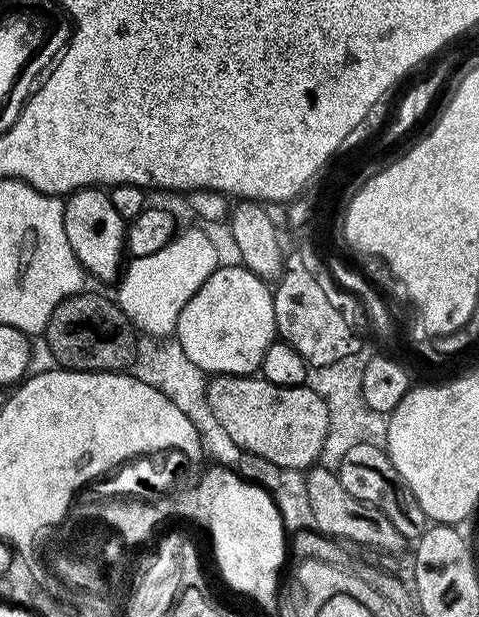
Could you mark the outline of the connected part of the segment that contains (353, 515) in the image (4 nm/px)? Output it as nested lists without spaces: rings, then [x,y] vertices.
[[[321,464],[311,466],[305,471],[304,481],[308,488],[308,500],[312,503],[314,526],[319,534],[333,539],[344,537],[356,540],[371,551],[383,550],[386,554],[398,554],[408,546],[408,539],[396,532],[396,524],[392,524],[392,520],[388,520],[384,512],[366,506],[356,500],[356,496],[348,496],[348,492],[344,492],[344,484],[340,484],[337,473],[331,467]]]

